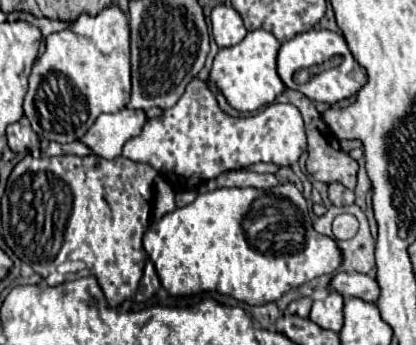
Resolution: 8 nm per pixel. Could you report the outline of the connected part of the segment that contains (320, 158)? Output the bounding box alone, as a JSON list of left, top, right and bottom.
[276,90,358,190]

